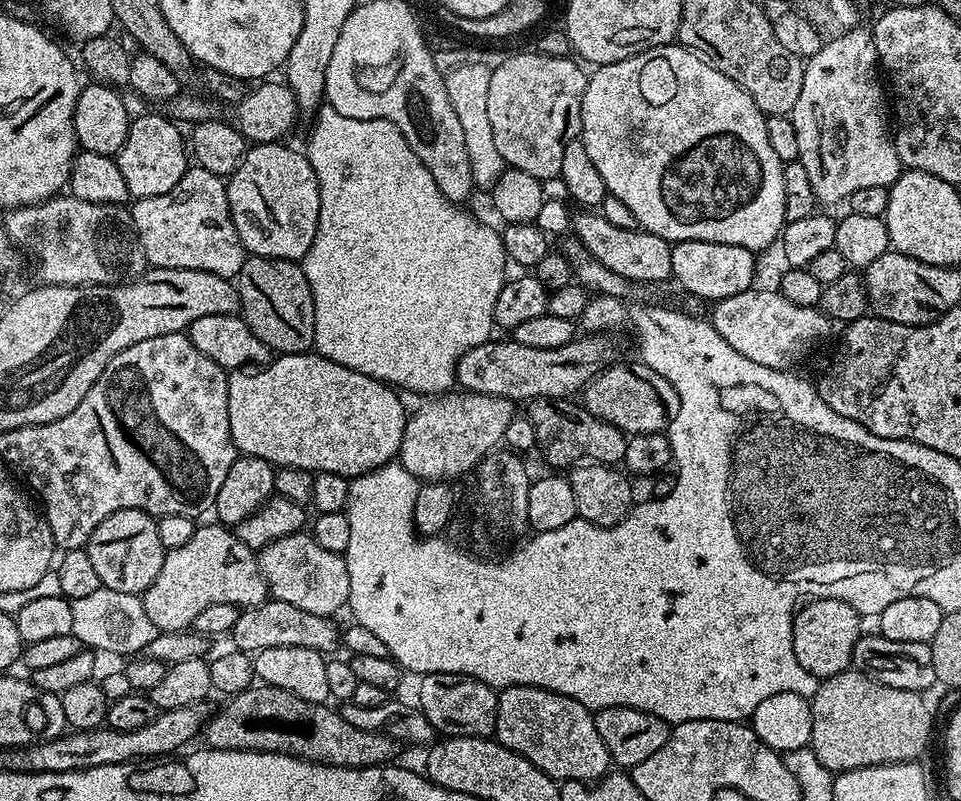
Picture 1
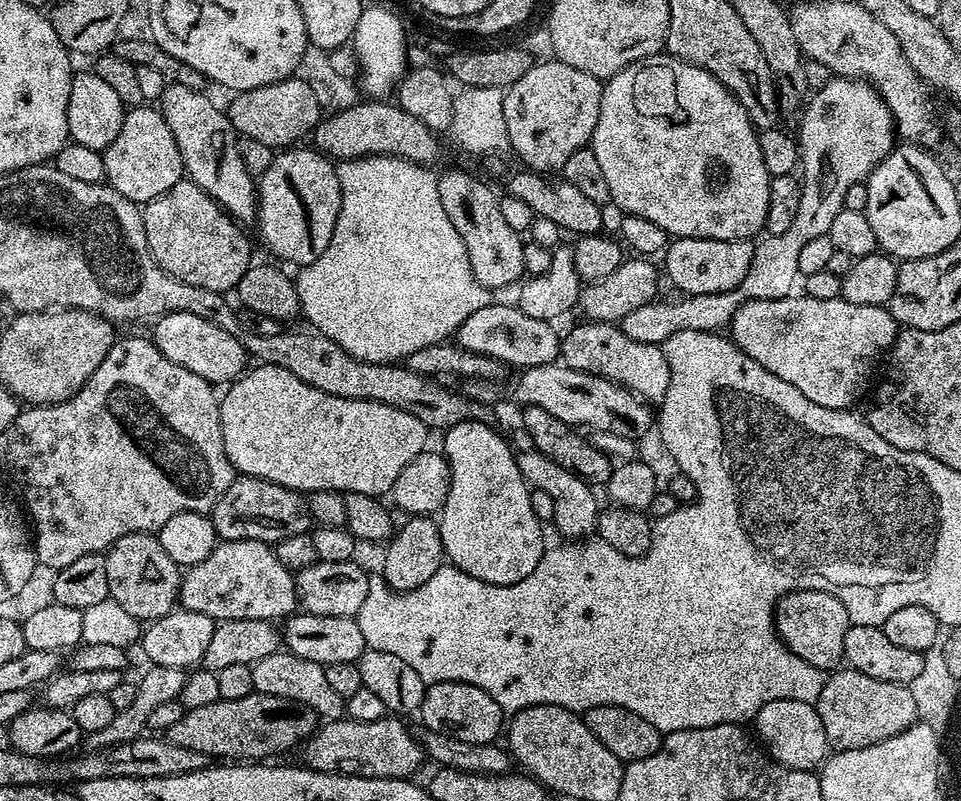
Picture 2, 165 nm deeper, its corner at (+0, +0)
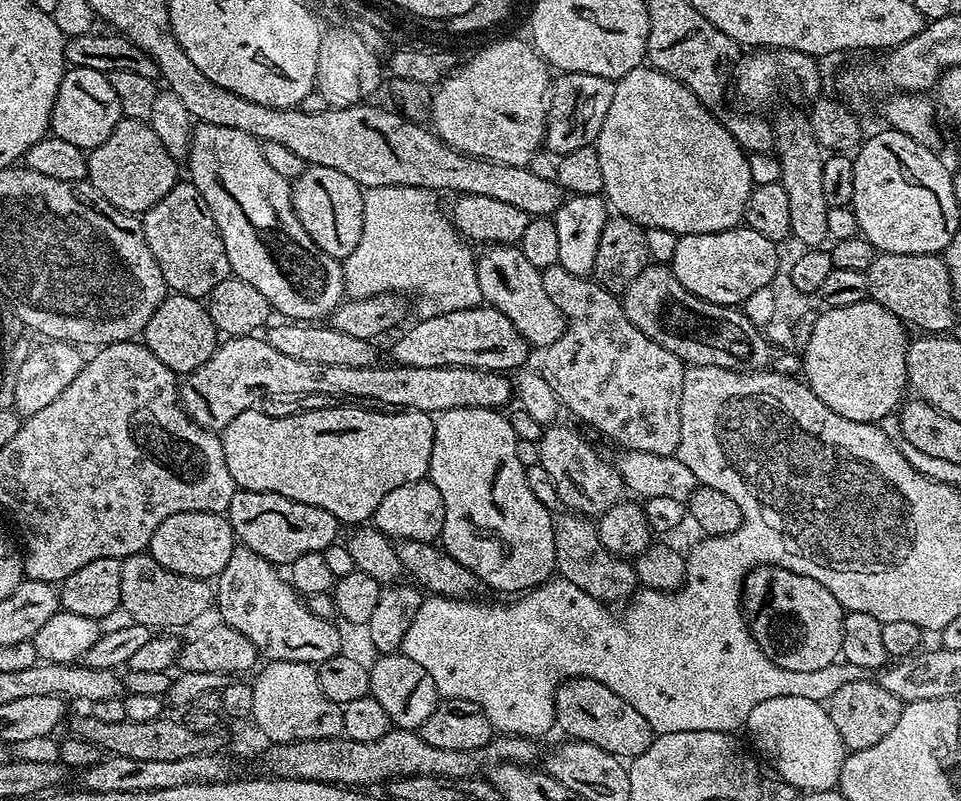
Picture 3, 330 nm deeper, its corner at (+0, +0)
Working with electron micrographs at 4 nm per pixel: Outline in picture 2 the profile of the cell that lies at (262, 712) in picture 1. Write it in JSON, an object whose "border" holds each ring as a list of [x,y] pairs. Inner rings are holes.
{"border":[[[253,691],[244,698],[218,699],[210,702],[210,706],[198,706],[185,711],[174,726],[166,734],[167,740],[174,746],[186,746],[186,750],[198,750],[198,754],[206,754],[224,762],[268,762],[279,752],[299,749],[304,741],[313,736],[318,727],[318,717],[310,706],[294,702],[290,698],[278,698],[274,694],[262,694]]]}

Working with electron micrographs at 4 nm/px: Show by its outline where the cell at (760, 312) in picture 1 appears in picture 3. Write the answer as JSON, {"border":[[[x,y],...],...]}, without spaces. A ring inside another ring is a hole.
{"border":[[[870,299],[854,303],[853,306],[823,309],[821,313],[815,320],[804,352],[802,351],[801,365],[805,383],[836,414],[863,424],[881,423],[901,405],[902,396],[908,388],[908,367],[905,366],[905,360],[910,336],[906,334],[907,327],[896,315],[890,314],[884,306],[879,306]]]}

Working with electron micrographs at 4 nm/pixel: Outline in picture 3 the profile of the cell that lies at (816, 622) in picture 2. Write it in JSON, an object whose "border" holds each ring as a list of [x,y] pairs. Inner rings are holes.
{"border":[[[763,564],[760,568],[753,568],[744,579],[742,607],[745,617],[750,618],[750,631],[753,638],[758,642],[760,649],[778,666],[795,672],[823,673],[831,669],[828,667],[835,660],[841,659],[842,626],[846,610],[840,605],[838,598],[834,598],[834,594],[830,594],[830,590],[822,586],[822,582],[814,582],[814,578],[806,574],[794,574],[785,568]]]}

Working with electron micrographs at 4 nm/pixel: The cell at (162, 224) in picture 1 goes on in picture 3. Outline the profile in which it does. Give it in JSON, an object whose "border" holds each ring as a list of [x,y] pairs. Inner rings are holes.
{"border":[[[177,182],[153,208],[143,213],[142,223],[150,254],[154,254],[158,270],[162,270],[162,278],[166,278],[173,293],[207,298],[218,282],[232,275],[214,214],[210,214],[206,198],[190,182]]]}

